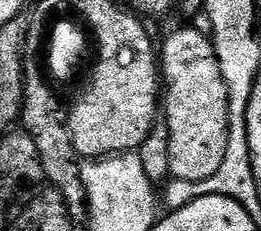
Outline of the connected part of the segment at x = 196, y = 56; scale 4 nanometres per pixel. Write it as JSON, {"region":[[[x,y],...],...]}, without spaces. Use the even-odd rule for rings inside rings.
{"region":[[[180,29],[172,33],[164,41],[164,53],[162,49],[162,117],[168,126],[168,138],[170,139],[170,174],[183,181],[201,181],[210,179],[214,171],[218,171],[222,159],[226,156],[226,143],[228,142],[228,124],[230,123],[230,99],[226,91],[226,79],[222,79],[222,67],[218,67],[218,55],[216,48],[212,46],[211,36],[207,32],[199,33],[196,29]]]}

